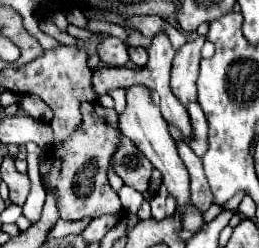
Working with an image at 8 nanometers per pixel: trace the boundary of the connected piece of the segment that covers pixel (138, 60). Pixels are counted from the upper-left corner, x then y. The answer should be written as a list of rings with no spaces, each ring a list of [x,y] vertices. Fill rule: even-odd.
[[[129,47],[129,57],[137,67],[145,67],[145,63],[149,59],[149,55],[147,55],[147,51],[143,47]]]

